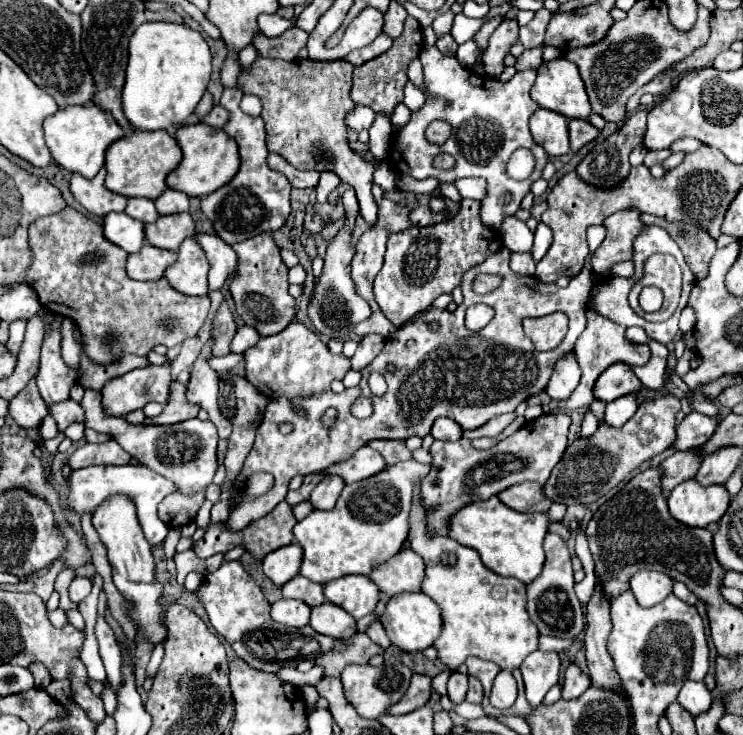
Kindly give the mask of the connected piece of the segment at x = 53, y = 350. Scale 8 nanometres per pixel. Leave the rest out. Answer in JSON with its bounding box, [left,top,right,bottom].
[36,315,78,405]

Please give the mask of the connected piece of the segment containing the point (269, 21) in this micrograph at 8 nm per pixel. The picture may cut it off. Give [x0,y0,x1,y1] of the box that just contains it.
[258,13,294,37]

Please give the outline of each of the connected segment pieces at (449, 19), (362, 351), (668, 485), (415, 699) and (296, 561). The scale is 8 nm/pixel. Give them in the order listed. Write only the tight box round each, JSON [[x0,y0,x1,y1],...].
[[432,10,455,38],[350,335,384,371],[662,451,700,499],[388,675,432,715],[264,543,302,585]]

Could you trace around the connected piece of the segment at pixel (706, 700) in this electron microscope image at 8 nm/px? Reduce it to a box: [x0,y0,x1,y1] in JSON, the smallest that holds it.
[678,681,714,717]

